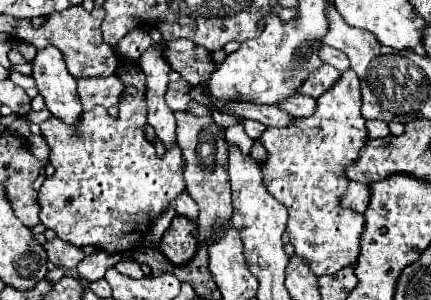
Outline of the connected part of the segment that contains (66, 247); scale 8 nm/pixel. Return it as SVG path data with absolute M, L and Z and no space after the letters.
M59 238L51 240L51 242L45 242L43 244L45 252L47 252L47 258L55 264L55 266L61 266L65 270L71 270L71 268L77 268L77 264L85 258L85 252L69 242L63 242Z

